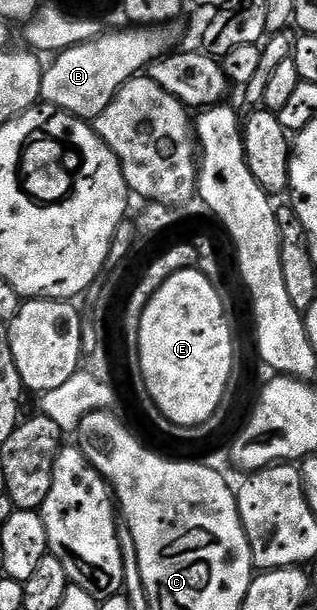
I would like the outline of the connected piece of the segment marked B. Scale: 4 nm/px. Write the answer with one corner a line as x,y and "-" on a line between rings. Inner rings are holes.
169,22
159,26
132,26
129,32
108,32
86,41
84,44
75,44
72,48
59,53
52,65
44,68
44,77
40,87
40,100
45,104
50,104
54,108
61,108
63,112
69,112
72,116
77,116
80,120
95,122
110,106
110,102
118,94
118,90
127,80
135,80
161,56
167,56
177,47
176,44
183,34
184,28
180,22

